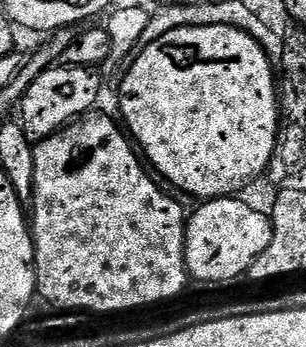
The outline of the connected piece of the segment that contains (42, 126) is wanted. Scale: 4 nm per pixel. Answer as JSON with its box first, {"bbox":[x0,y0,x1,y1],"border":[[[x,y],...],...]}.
{"bbox":[20,65,102,141],"border":[[[55,65],[40,73],[36,81],[22,94],[20,100],[20,124],[31,141],[41,141],[67,127],[75,119],[95,110],[94,102],[98,99],[98,90],[102,83],[95,72],[88,67],[64,67]]]}

